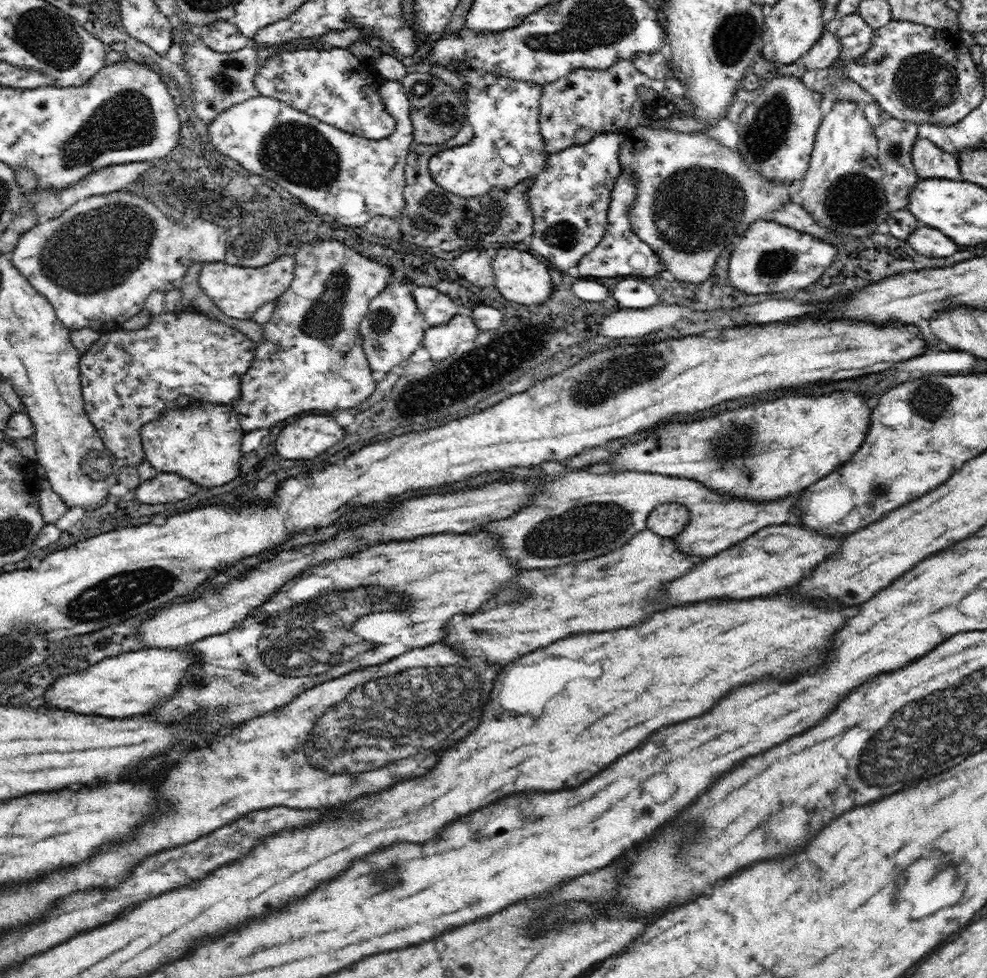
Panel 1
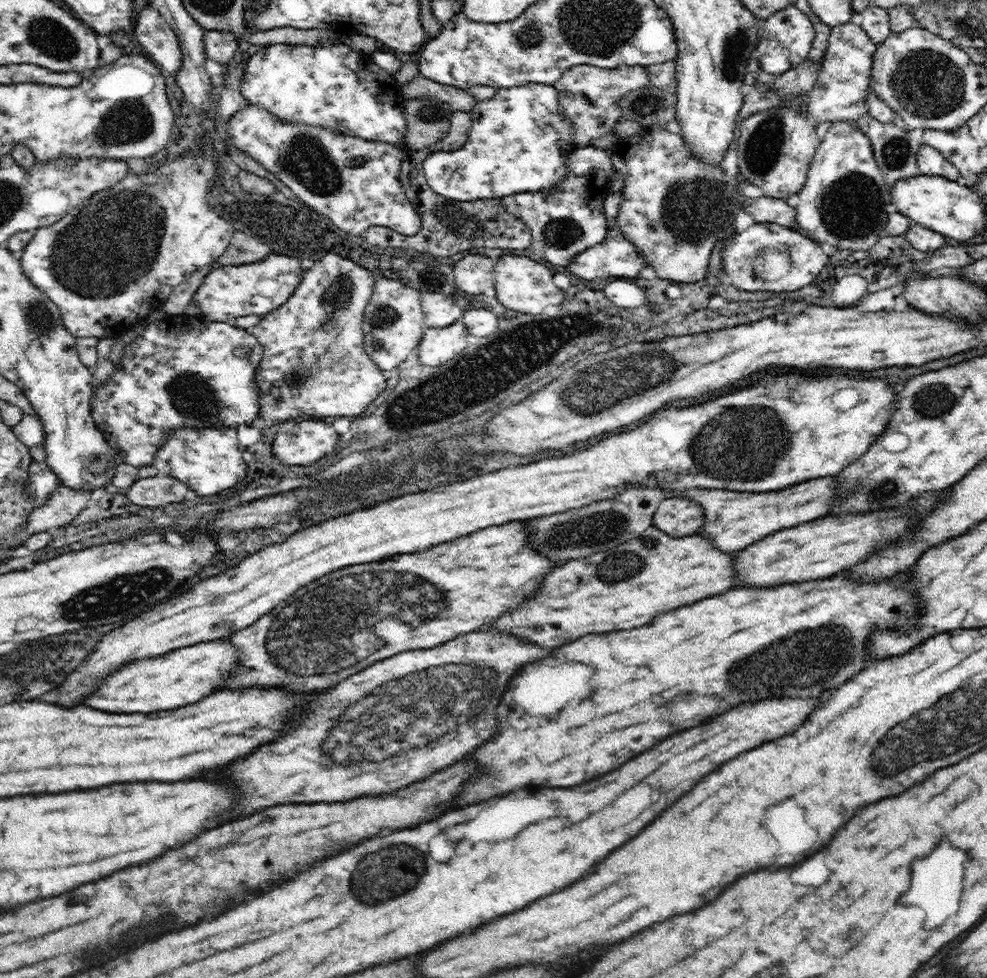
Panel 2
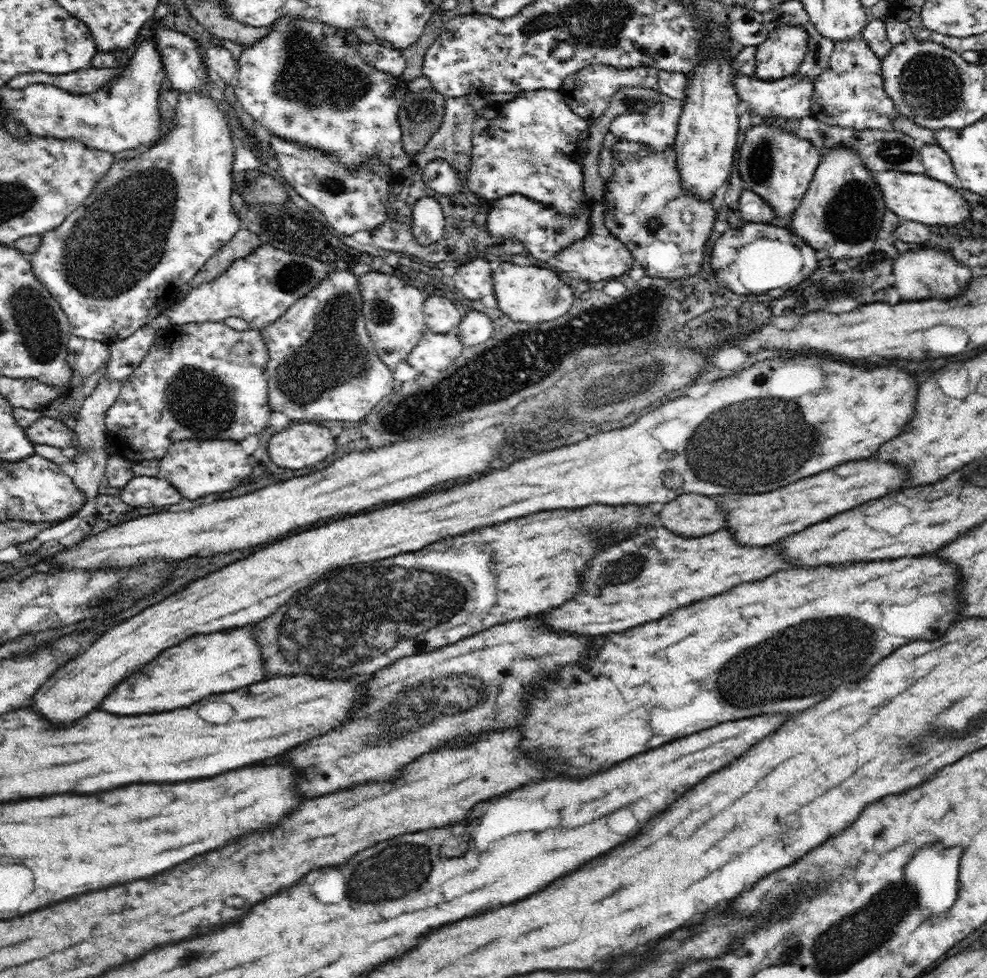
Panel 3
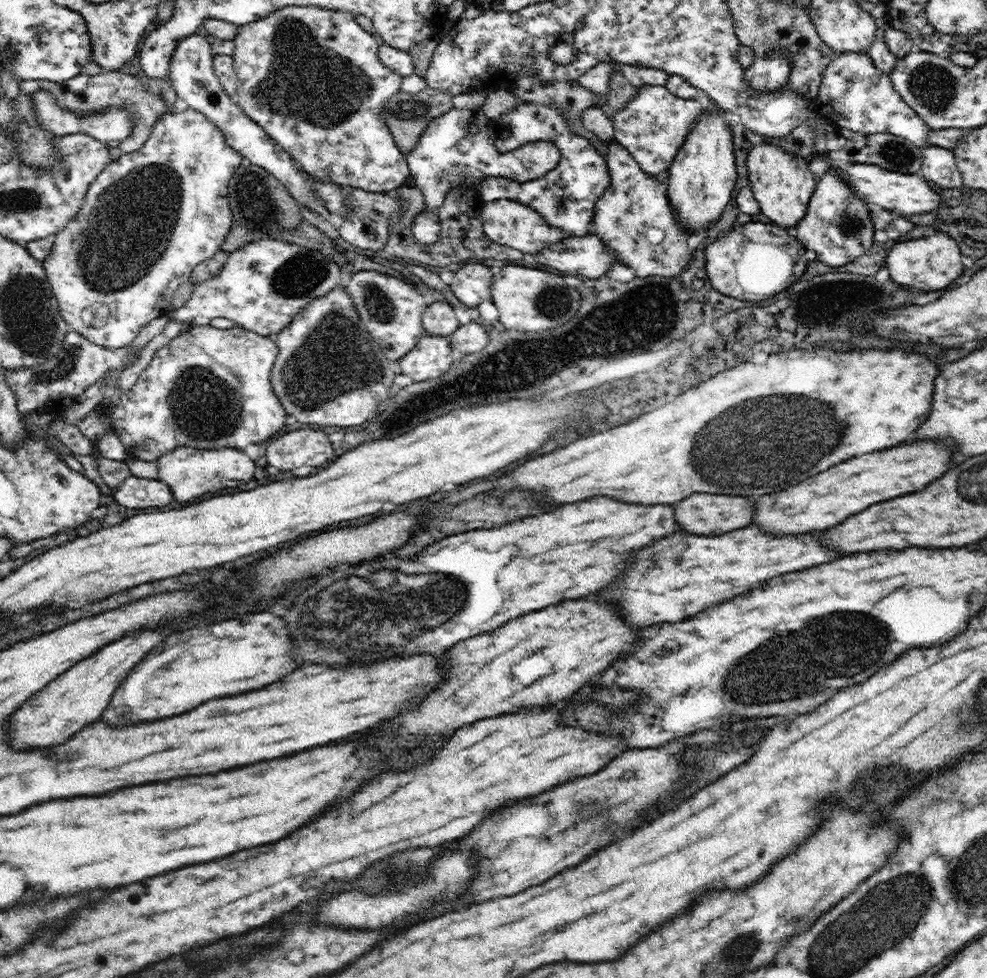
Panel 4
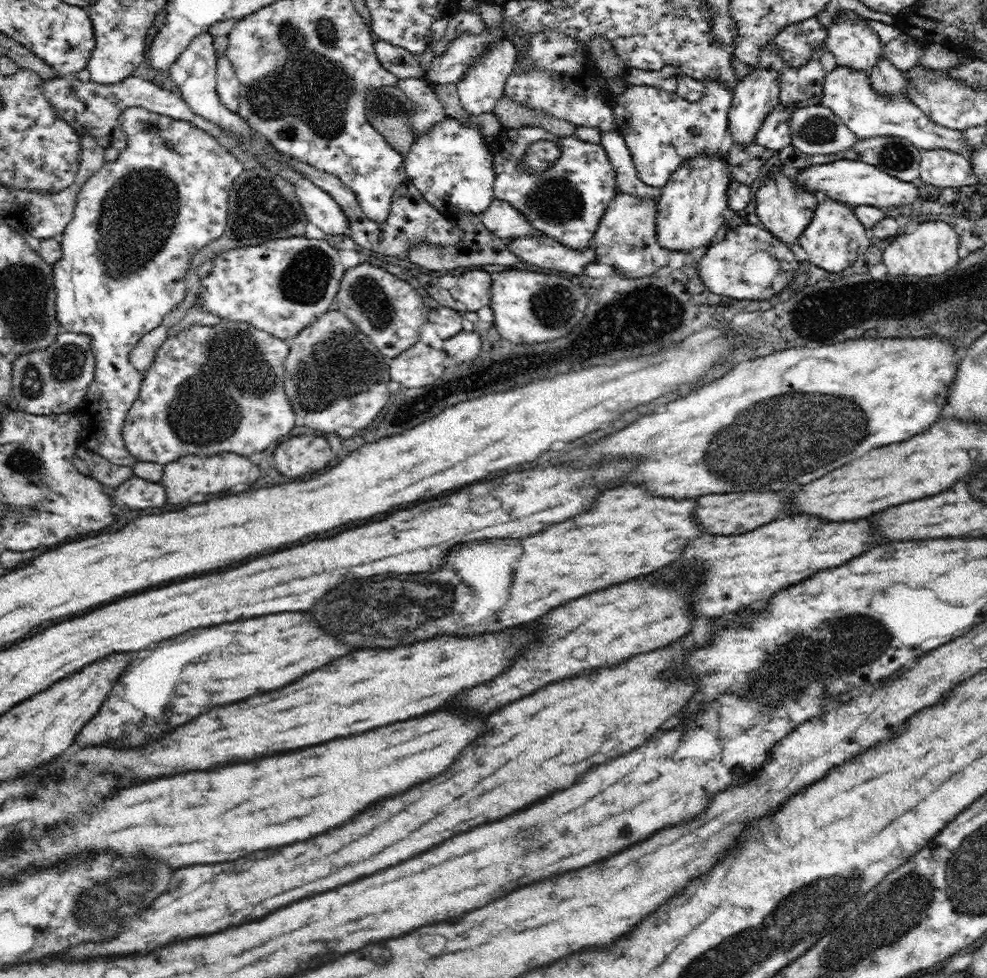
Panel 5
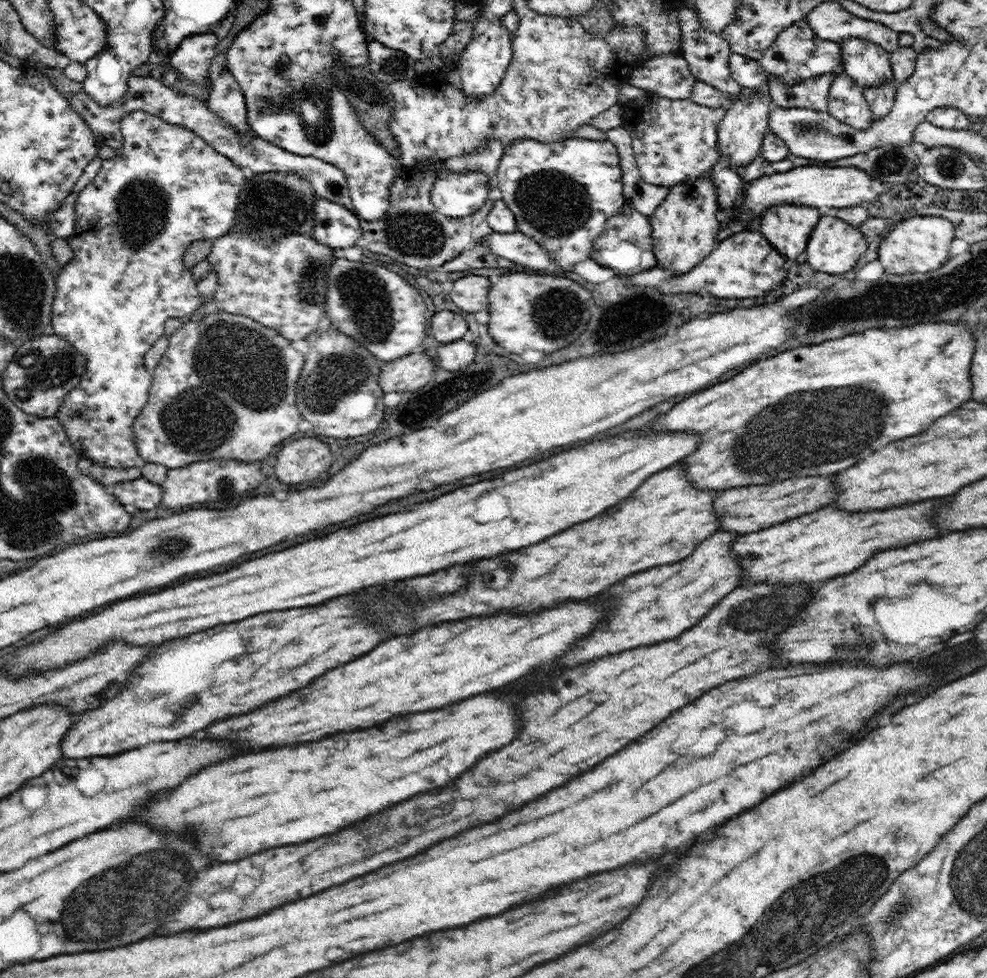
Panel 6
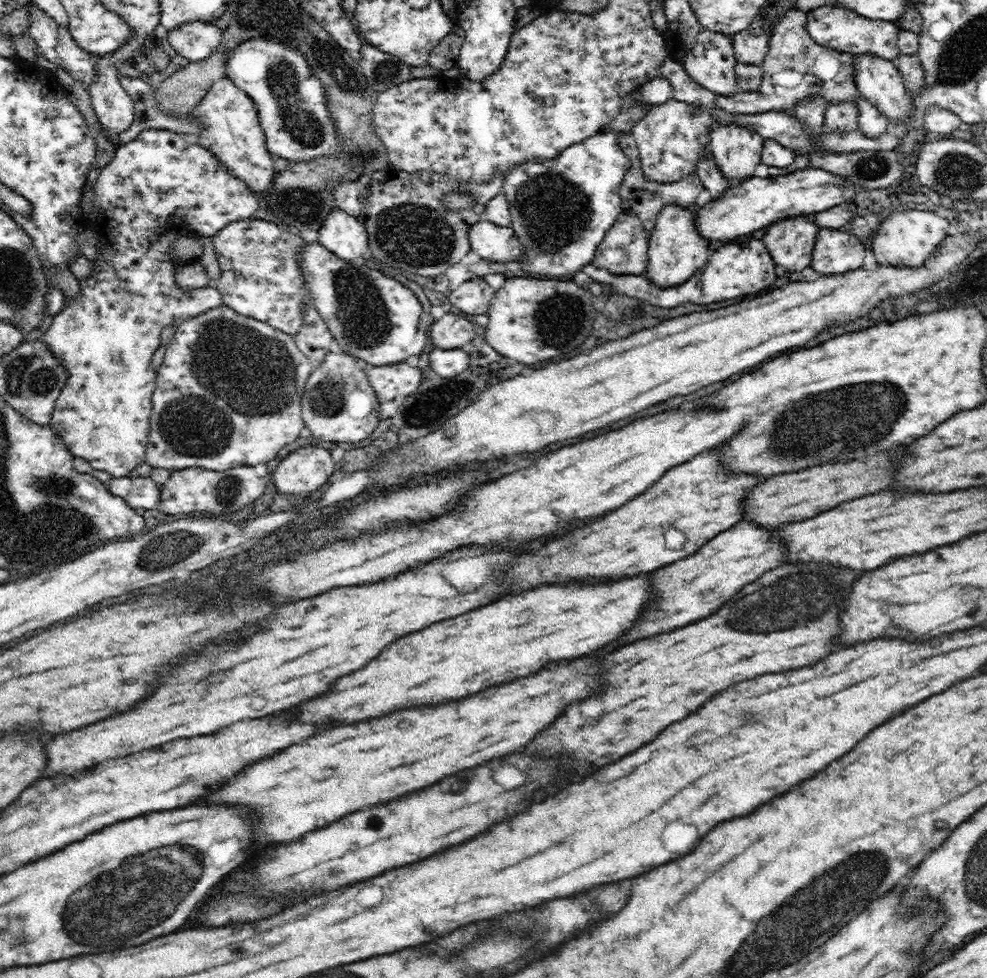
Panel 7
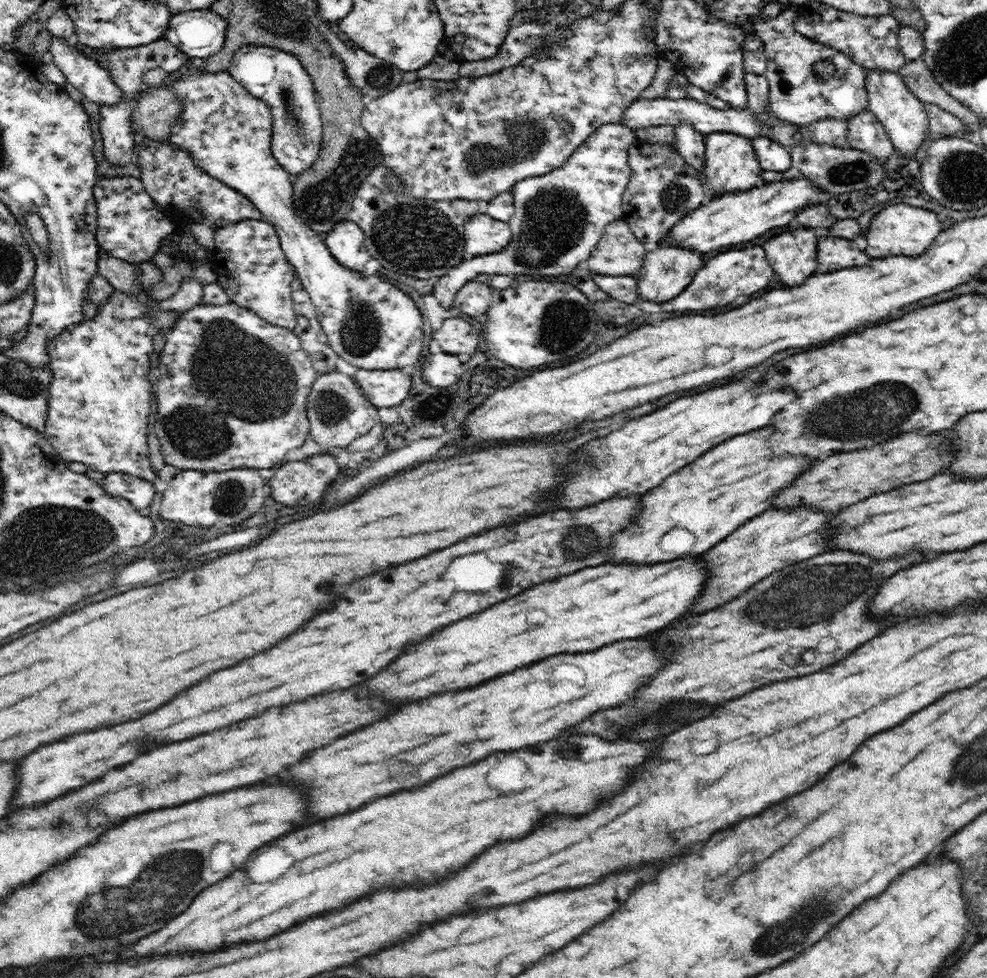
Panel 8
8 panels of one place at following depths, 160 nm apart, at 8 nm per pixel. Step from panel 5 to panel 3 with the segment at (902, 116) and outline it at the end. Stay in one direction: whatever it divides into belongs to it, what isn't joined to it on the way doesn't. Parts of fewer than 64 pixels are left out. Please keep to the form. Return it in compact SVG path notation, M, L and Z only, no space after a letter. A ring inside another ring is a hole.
M862 34L854 36L852 40L834 41L829 65L822 74L816 76L813 85L810 116L820 120L825 126L847 126L858 130L893 130L890 120L900 115L894 101L884 90L880 59L863 39Z

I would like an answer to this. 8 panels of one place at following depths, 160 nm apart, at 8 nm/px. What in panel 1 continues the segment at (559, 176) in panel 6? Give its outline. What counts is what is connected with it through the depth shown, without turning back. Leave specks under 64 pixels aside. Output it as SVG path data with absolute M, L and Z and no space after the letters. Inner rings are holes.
M459 62L452 66L454 73L462 75L466 81L466 118L473 126L474 138L459 147L446 149L435 154L429 160L429 173L436 184L444 190L462 198L472 198L478 194L486 194L488 190L508 190L518 182L532 182L544 170L549 152L544 149L544 138L539 127L539 106L543 86L536 82L514 80L508 77L496 77L491 73L464 67Z

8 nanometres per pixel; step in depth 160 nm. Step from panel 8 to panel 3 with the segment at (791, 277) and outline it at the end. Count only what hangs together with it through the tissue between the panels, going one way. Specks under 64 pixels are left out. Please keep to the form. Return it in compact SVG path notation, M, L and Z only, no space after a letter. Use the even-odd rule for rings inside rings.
M772 124L754 126L746 131L741 148L739 149L739 172L744 188L759 194L774 210L777 216L790 217L798 208L810 181L820 161L820 152L806 139L800 139L795 132L789 132Z

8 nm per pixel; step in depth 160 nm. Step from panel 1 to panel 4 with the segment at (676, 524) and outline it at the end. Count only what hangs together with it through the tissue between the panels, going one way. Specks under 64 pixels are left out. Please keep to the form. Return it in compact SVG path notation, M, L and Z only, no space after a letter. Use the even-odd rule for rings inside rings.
M692 494L676 506L676 522L682 530L692 534L724 534L730 530L744 528L752 524L754 518L754 502L742 496L728 494Z

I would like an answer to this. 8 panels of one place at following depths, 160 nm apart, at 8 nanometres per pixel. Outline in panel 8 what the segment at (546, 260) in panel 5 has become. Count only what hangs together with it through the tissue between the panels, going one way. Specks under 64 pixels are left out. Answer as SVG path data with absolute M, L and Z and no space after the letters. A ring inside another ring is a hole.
M486 213L469 216L464 225L466 254L477 257L504 250L512 235L507 222L494 219Z

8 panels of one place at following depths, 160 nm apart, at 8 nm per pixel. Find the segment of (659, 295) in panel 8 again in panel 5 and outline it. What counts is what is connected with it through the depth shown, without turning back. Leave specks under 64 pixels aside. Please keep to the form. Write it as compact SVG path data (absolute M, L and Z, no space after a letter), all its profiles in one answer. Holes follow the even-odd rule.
M698 154L676 168L668 182L661 187L657 202L656 238L662 248L687 250L710 244L718 228L726 224L724 210L728 206L728 187L732 180L728 159L724 161L718 154Z

